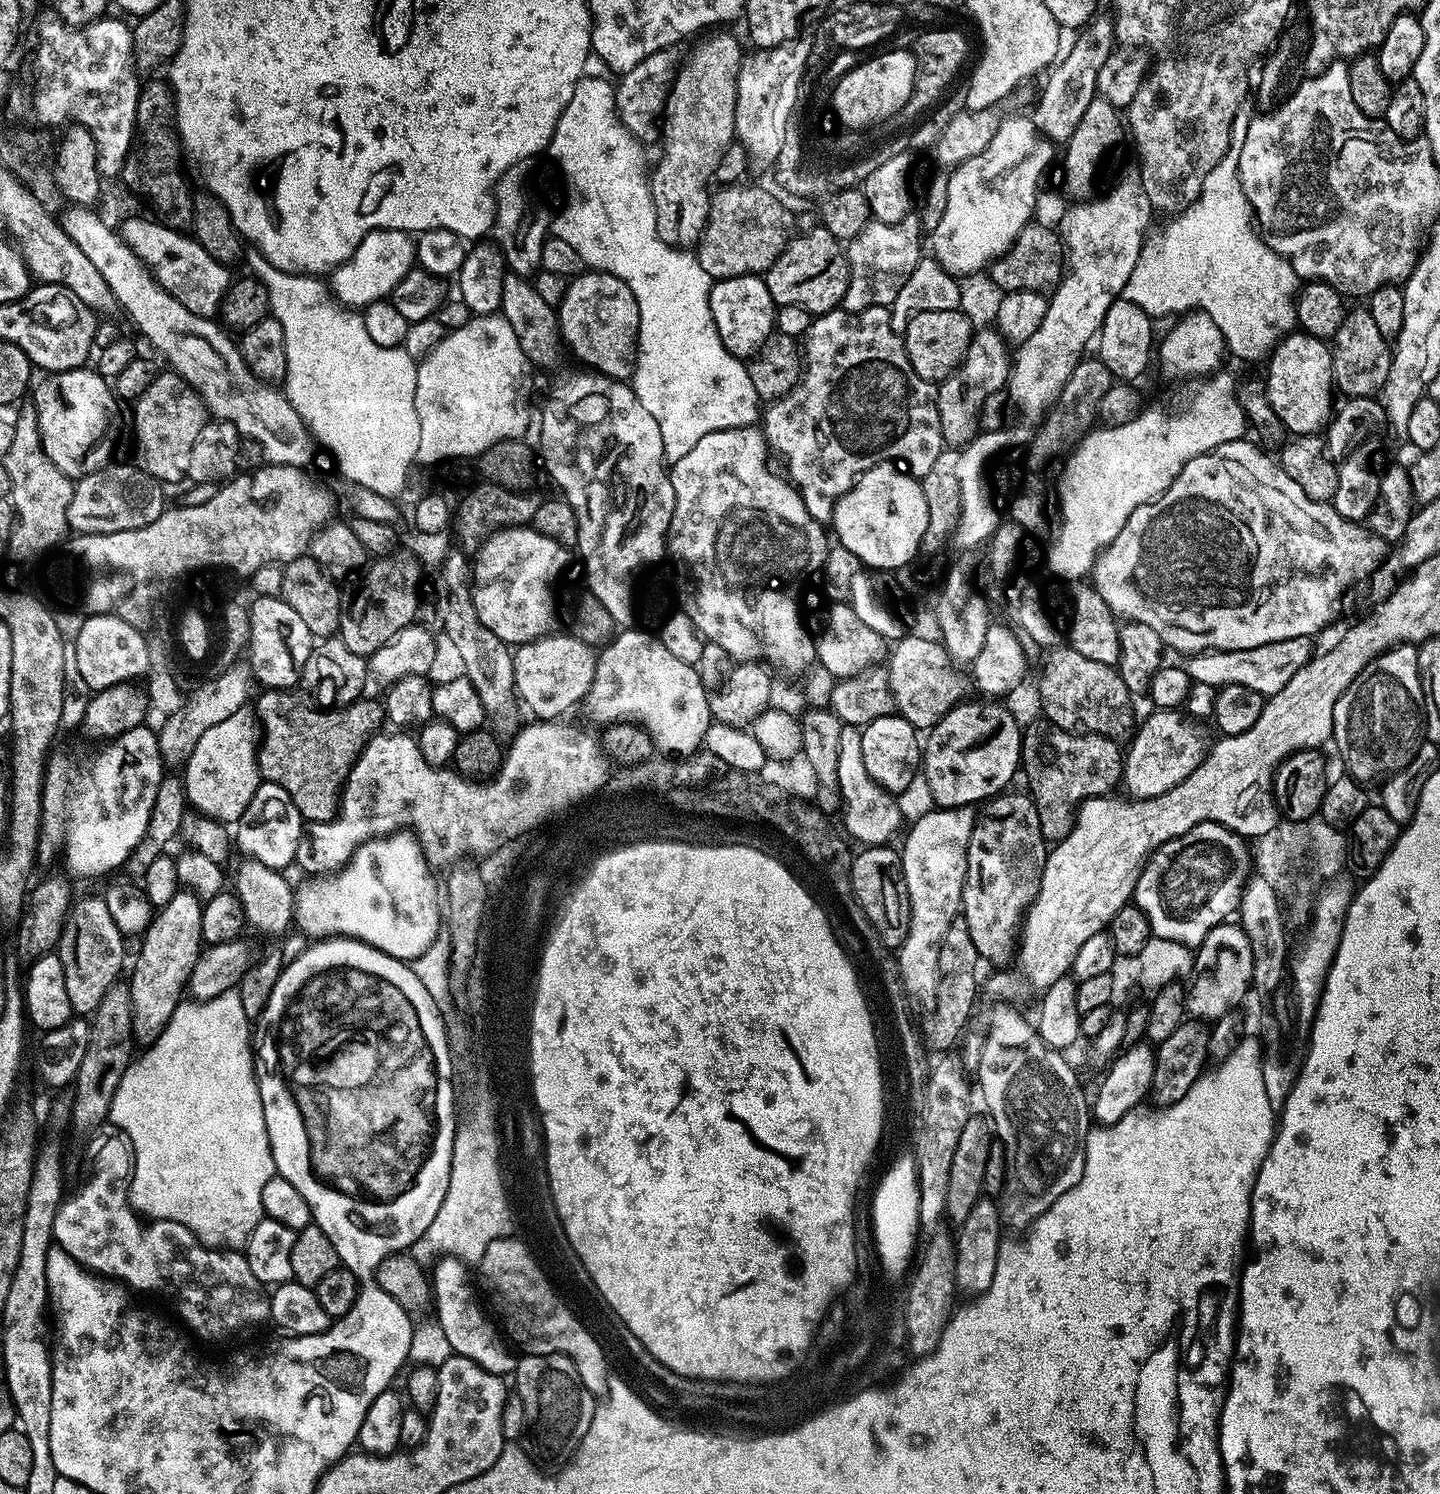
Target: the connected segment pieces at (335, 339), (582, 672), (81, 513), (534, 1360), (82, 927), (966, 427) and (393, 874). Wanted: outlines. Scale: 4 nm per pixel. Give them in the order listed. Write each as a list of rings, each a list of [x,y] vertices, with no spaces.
[[[249,247],[248,264],[251,275],[262,281],[269,292],[270,314],[282,326],[282,334],[286,342],[286,374],[282,381],[282,391],[287,396],[290,403],[293,404],[294,410],[305,420],[305,424],[312,433],[312,439],[319,444],[319,447],[325,448],[330,455],[336,459],[336,464],[340,467],[339,475],[350,482],[356,482],[367,489],[374,491],[376,494],[387,496],[389,498],[399,498],[404,492],[404,487],[408,484],[408,471],[417,463],[416,455],[418,454],[418,442],[421,437],[419,430],[418,415],[415,409],[415,388],[416,388],[416,371],[417,361],[412,361],[412,356],[407,352],[407,347],[386,349],[378,346],[377,343],[370,338],[369,331],[366,330],[366,322],[363,315],[356,310],[347,310],[345,307],[339,306],[326,289],[323,279],[317,278],[312,274],[301,274],[298,272],[287,272],[284,269],[278,269],[258,251],[257,248]]]
[[[565,634],[539,636],[528,644],[519,645],[513,655],[513,682],[515,695],[533,712],[536,718],[560,718],[576,703],[587,697],[594,682],[597,649],[579,640],[577,636]]]
[[[105,463],[96,471],[87,472],[73,483],[68,507],[68,526],[73,533],[93,536],[114,534],[122,530],[138,530],[142,526],[150,526],[154,518],[165,512],[165,489],[159,480],[147,476],[135,463],[112,463]]]
[[[552,1352],[548,1356],[527,1355],[521,1355],[517,1359],[514,1373],[514,1391],[522,1398],[522,1407],[526,1410],[524,1434],[518,1443],[533,1464],[544,1470],[559,1470],[576,1455],[576,1448],[594,1423],[598,1400],[580,1381],[578,1370],[570,1357],[562,1356],[558,1352]]]
[[[99,895],[88,896],[85,900],[77,899],[68,910],[64,928],[58,943],[58,955],[62,962],[66,994],[76,1014],[91,1014],[96,1011],[102,994],[111,984],[121,979],[120,971],[124,968],[124,942],[114,919],[110,918],[106,902]]]
[[[995,327],[973,331],[960,363],[935,389],[936,409],[944,443],[948,446],[963,446],[971,442],[980,428],[980,410],[988,396],[997,395],[1005,387],[1010,367],[1010,348],[1004,345],[1001,333]]]
[[[399,831],[359,844],[340,871],[305,880],[294,892],[294,920],[306,935],[312,936],[308,938],[361,940],[396,960],[412,962],[441,931],[442,904],[436,901],[438,880],[411,833]]]

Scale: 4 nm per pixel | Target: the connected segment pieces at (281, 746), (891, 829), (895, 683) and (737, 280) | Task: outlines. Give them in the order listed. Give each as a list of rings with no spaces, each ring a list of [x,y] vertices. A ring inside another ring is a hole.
[[[269,688],[261,693],[256,702],[254,700],[255,716],[262,729],[256,753],[261,777],[269,784],[282,786],[282,790],[290,794],[294,806],[298,806],[300,816],[306,822],[332,820],[338,812],[338,801],[344,779],[348,777],[348,771],[352,769],[352,764],[364,749],[364,745],[379,729],[376,727],[379,726],[380,720],[382,722],[385,719],[385,709],[381,701],[361,698],[355,700],[353,704],[325,710],[311,703],[295,704],[297,693],[292,690]]]
[[[856,726],[842,727],[842,738],[838,738],[838,770],[836,771],[836,786],[839,789],[839,803],[844,810],[844,828],[860,843],[860,846],[884,846],[889,843],[888,839],[899,833],[900,808],[896,805],[897,797],[887,792],[881,784],[874,782],[870,774],[866,774],[866,762],[862,762],[862,738],[860,728]]]
[[[905,634],[891,645],[886,660],[888,689],[892,692],[895,711],[917,730],[931,729],[937,719],[948,713],[953,704],[961,703],[964,684],[956,677],[952,668],[944,668],[946,648],[943,643],[935,644],[924,636]]]
[[[763,275],[735,276],[717,280],[713,283],[708,301],[714,326],[718,330],[718,338],[722,338],[722,346],[726,346],[726,350],[730,350],[730,354],[735,356],[749,357],[760,348],[762,342],[776,327],[778,306],[772,301]]]

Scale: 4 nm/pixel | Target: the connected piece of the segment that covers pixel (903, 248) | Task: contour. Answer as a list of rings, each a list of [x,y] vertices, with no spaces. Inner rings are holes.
[[[911,211],[887,224],[869,219],[860,232],[846,244],[848,289],[842,301],[847,312],[861,312],[875,304],[891,306],[899,288],[922,259],[920,252],[920,220]]]

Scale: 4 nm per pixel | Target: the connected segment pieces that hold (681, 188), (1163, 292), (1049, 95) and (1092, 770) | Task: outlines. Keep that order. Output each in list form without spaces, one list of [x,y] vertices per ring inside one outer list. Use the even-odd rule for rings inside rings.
[[[716,30],[711,34],[704,34],[695,41],[696,45],[688,52],[688,57],[684,61],[679,61],[678,67],[675,69],[672,86],[668,89],[668,99],[664,104],[662,113],[662,145],[664,144],[664,153],[660,156],[660,161],[656,164],[656,169],[650,172],[650,187],[652,190],[652,201],[654,202],[654,210],[656,211],[656,225],[658,226],[658,234],[665,238],[673,238],[672,236],[689,236],[692,242],[699,241],[700,236],[704,233],[704,227],[708,221],[708,205],[710,203],[710,187],[708,183],[720,171],[720,163],[724,161],[725,154],[732,147],[737,139],[736,134],[736,76],[740,72],[740,65],[744,63],[746,55],[745,49],[740,49],[740,44],[731,36],[730,33],[724,32],[728,30]]]
[[[1228,174],[1221,178],[1220,184],[1205,183],[1200,195],[1183,211],[1173,216],[1176,217],[1161,232],[1152,230],[1145,235],[1138,262],[1134,262],[1134,270],[1130,270],[1130,278],[1124,287],[1123,299],[1134,302],[1134,306],[1153,318],[1168,316],[1171,312],[1204,312],[1212,319],[1214,326],[1218,326],[1231,355],[1233,352],[1240,360],[1258,359],[1260,347],[1264,344],[1264,336],[1260,333],[1260,308],[1276,310],[1287,304],[1289,307],[1294,294],[1294,273],[1284,257],[1271,252],[1264,245],[1257,229],[1253,227],[1252,208],[1248,205],[1240,180],[1235,174]]]
[[[1099,16],[1088,21],[1083,31],[1077,35],[1081,36],[1073,42],[1072,49],[1069,52],[1067,49],[1059,63],[1047,73],[1048,81],[1045,82],[1044,93],[1036,104],[1034,119],[1044,135],[1054,142],[1069,140],[1078,122],[1082,122],[1082,114],[1086,114],[1086,106],[1090,106],[1090,102],[1098,94],[1096,91],[1098,70],[1102,70],[1102,62],[1106,62],[1106,58],[1110,58],[1114,50],[1112,39],[1115,38],[1116,32],[1112,29],[1113,17]]]
[[[1047,722],[1039,723],[1023,729],[1020,762],[1022,776],[1028,779],[1027,791],[1036,803],[1041,825],[1048,829],[1058,827],[1064,819],[1067,821],[1073,806],[1105,793],[1108,785],[1121,779],[1122,748],[1108,740],[1112,738],[1098,732],[1069,730]]]

